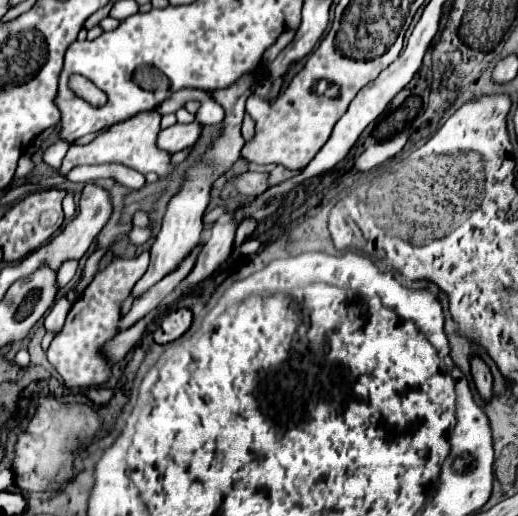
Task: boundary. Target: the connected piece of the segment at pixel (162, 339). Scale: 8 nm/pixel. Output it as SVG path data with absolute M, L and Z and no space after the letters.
M181 308L181 310L175 310L175 312L169 312L161 326L155 330L153 334L153 340L157 344L167 344L167 342L175 342L179 340L193 324L193 314L189 308Z

